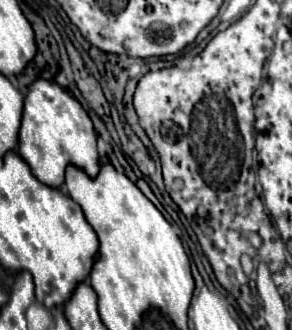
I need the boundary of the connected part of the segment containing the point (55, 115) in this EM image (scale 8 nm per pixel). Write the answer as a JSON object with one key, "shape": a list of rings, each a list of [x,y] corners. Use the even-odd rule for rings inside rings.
{"shape":[[[35,80],[29,86],[29,94],[25,98],[23,108],[23,124],[19,132],[17,154],[29,164],[35,178],[51,188],[63,186],[67,166],[77,166],[91,178],[95,178],[101,170],[97,134],[91,124],[91,118],[67,90],[47,80]]]}

